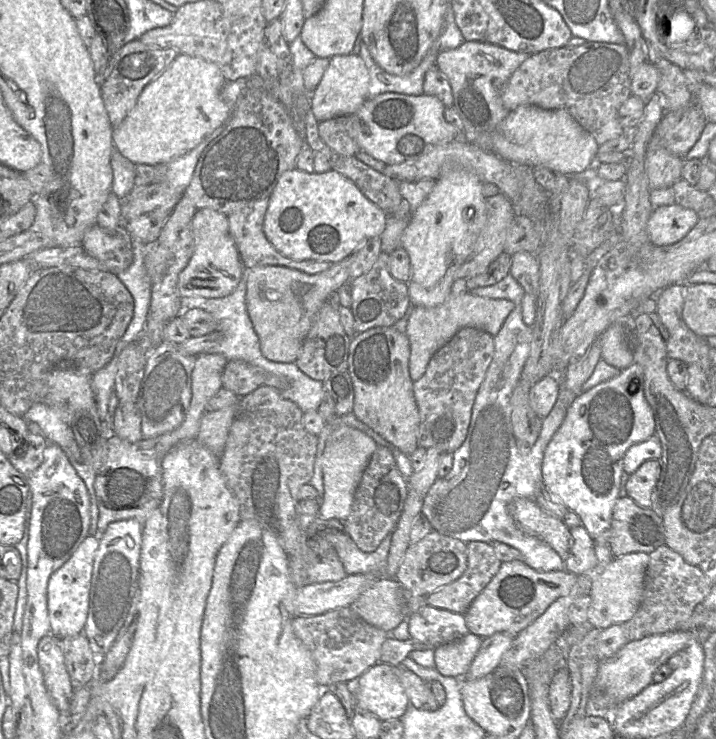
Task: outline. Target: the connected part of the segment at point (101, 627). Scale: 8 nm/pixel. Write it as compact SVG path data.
M136 519L112 522L102 535L94 555L89 608L83 633L95 656L104 656L113 645L129 613L137 590L142 524Z

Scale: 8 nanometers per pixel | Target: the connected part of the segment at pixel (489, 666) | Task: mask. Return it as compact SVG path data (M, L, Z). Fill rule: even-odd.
M497 632L483 638L465 677L476 679L493 671L500 665L503 655L511 647L513 637L514 635L509 633Z

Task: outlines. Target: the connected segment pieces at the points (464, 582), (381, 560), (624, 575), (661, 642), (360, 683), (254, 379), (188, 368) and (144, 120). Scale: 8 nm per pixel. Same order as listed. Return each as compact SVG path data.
M482 541L467 543L467 568L455 581L427 596L427 604L463 613L498 572L501 561L492 544Z
M327 530L321 536L336 550L347 575L377 574L386 576L391 533L373 552L362 551L345 531Z
M632 552L615 557L607 566L599 567L591 573L592 585L589 596L588 625L603 629L613 624L623 624L630 620L639 609L649 554Z
M676 630L629 641L614 655L599 662L594 686L604 690L619 703L631 699L653 682L653 677L662 664L667 663L678 651L687 648L692 641L696 641L695 637L688 630Z
M380 661L359 676L354 682L354 706L372 713L381 721L401 719L410 702L395 673L396 668Z
M242 360L227 361L222 374L222 387L238 397L247 395L264 385L265 372Z
M163 340L147 356L136 404L144 439L172 432L184 421L192 398L192 371L196 356L182 353L177 343Z
M179 53L173 60L173 62L167 67L167 69L165 69L158 77L153 79L144 87L133 109L125 117L123 122L113 129L114 131L112 142L114 149L136 165L156 166L171 162L174 159L183 156L184 154L195 148L206 136L211 134L215 129L222 125L225 125L230 119L231 109L221 96L221 91L225 83L226 79L224 78L221 70L215 63L199 57Z

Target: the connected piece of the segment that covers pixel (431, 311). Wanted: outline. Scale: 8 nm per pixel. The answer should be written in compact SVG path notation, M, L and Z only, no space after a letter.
M471 292L453 296L434 307L415 306L405 331L410 342L409 373L411 379L418 380L425 372L431 357L463 327L475 327L495 336L514 304L507 299L493 299L476 296Z

